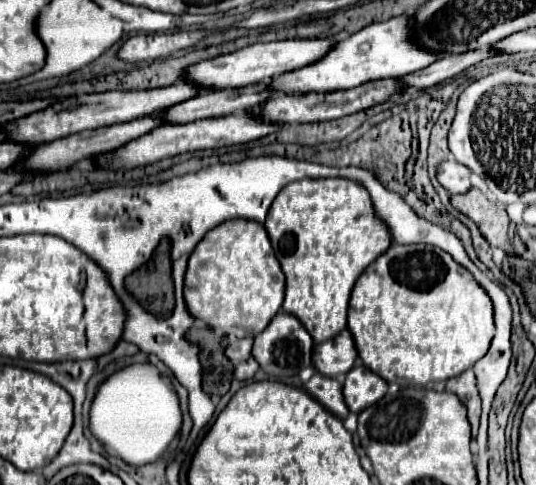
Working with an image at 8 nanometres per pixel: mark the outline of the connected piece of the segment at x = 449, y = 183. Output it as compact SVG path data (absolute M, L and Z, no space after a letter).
M446 160L438 166L438 182L452 194L466 194L470 190L470 168L456 160Z

